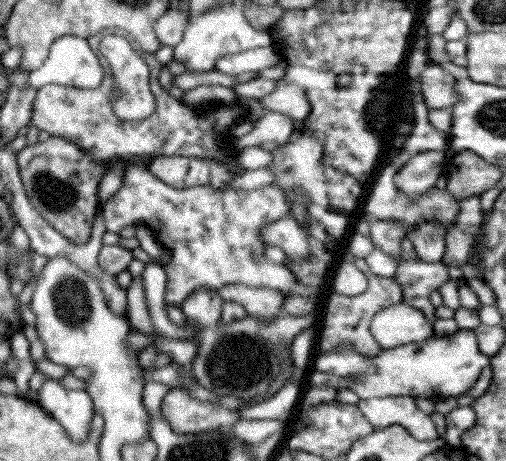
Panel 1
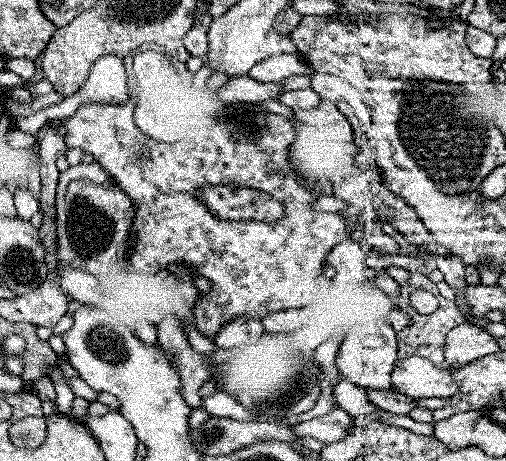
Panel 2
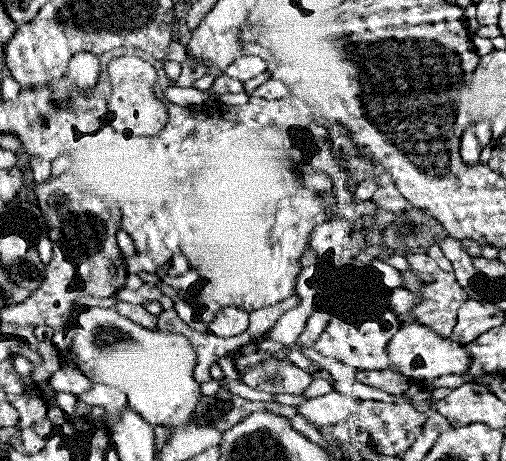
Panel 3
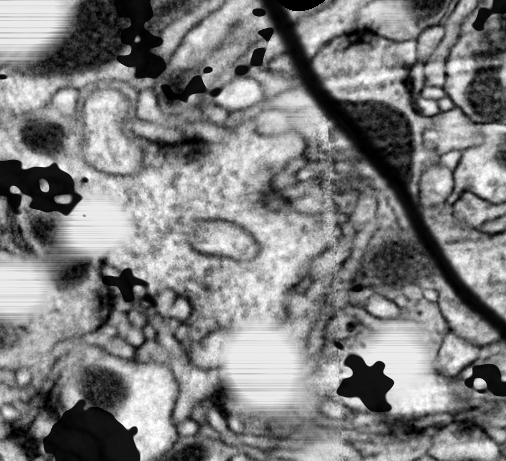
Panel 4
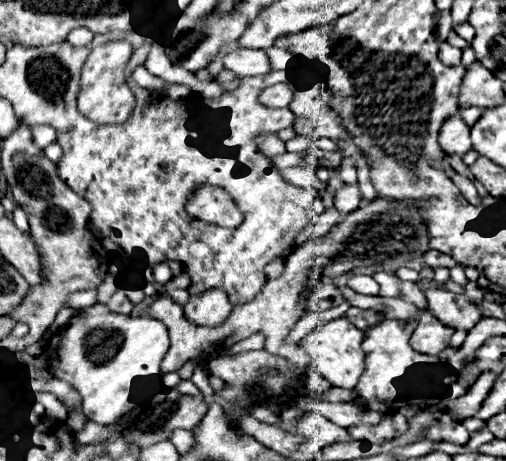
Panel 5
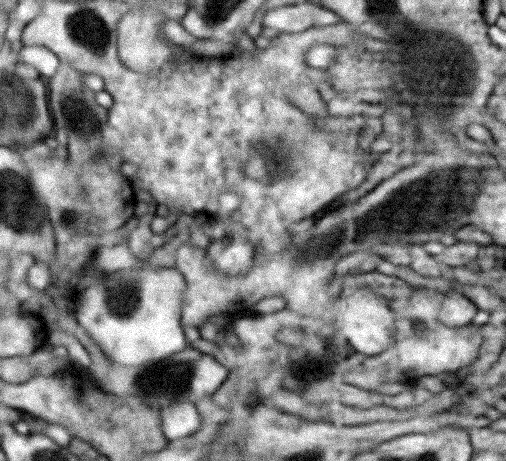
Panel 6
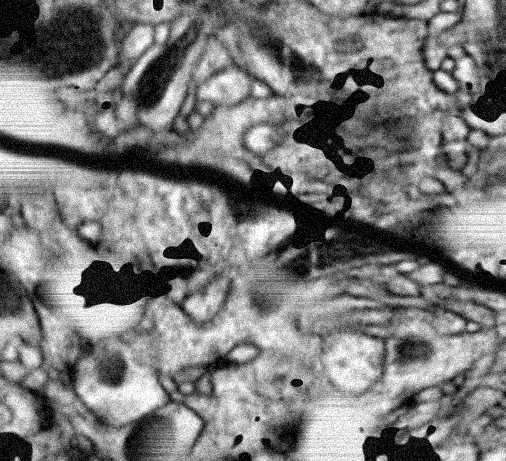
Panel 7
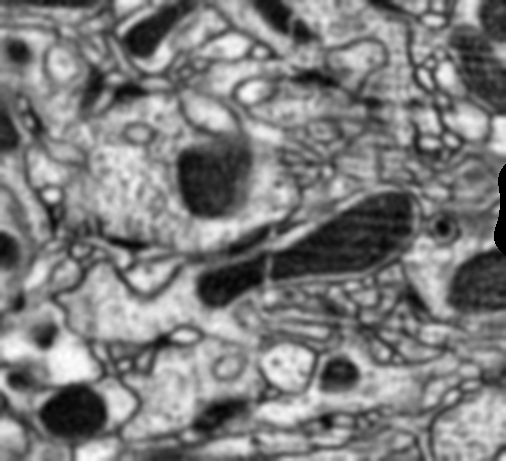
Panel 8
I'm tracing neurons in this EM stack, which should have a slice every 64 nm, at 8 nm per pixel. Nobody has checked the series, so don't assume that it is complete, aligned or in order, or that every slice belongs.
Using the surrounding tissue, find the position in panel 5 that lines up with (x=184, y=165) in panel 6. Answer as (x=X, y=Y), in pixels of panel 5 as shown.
(x=145, y=217)

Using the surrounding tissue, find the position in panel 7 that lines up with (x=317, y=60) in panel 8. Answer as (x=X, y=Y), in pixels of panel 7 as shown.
(x=320, y=94)

